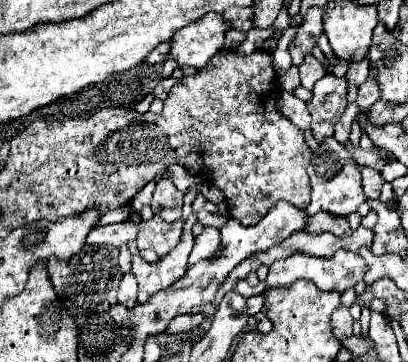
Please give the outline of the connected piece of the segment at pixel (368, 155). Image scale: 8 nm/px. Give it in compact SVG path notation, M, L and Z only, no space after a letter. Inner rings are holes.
M348 145L348 151L352 153L352 157L356 159L356 163L358 163L359 166L367 166L376 169L376 171L382 171L385 166L379 149L354 149L352 145Z

